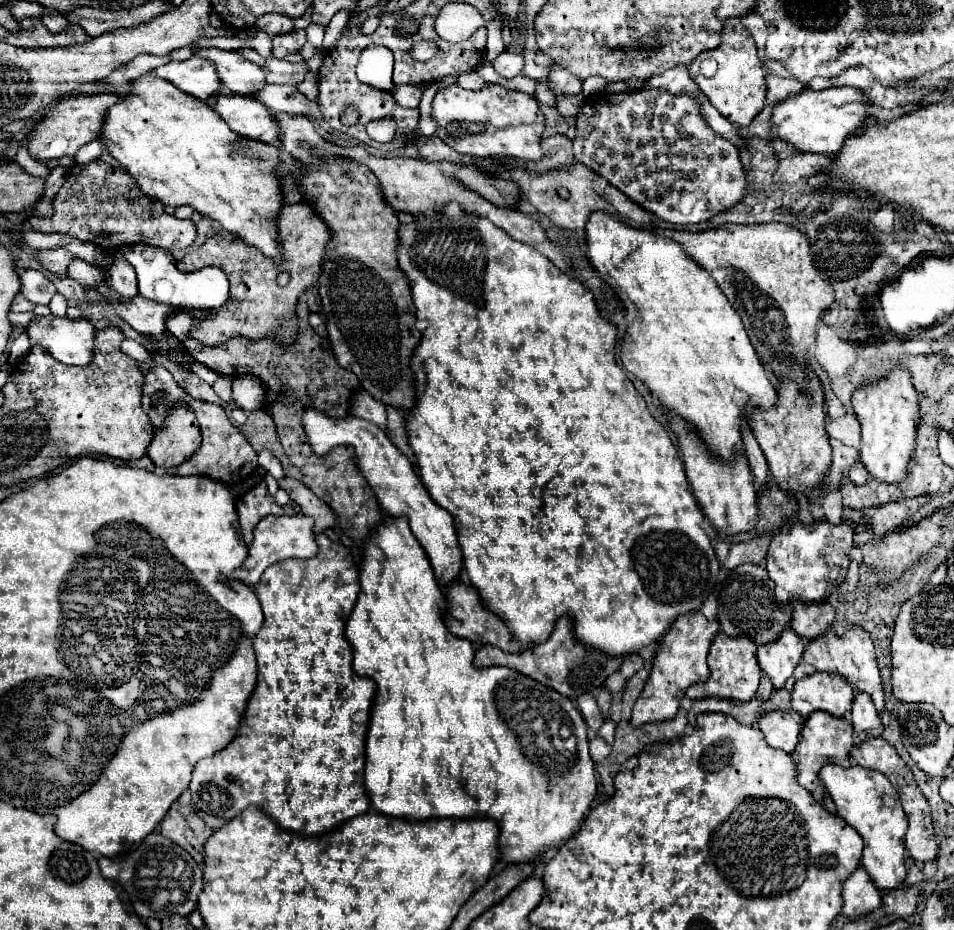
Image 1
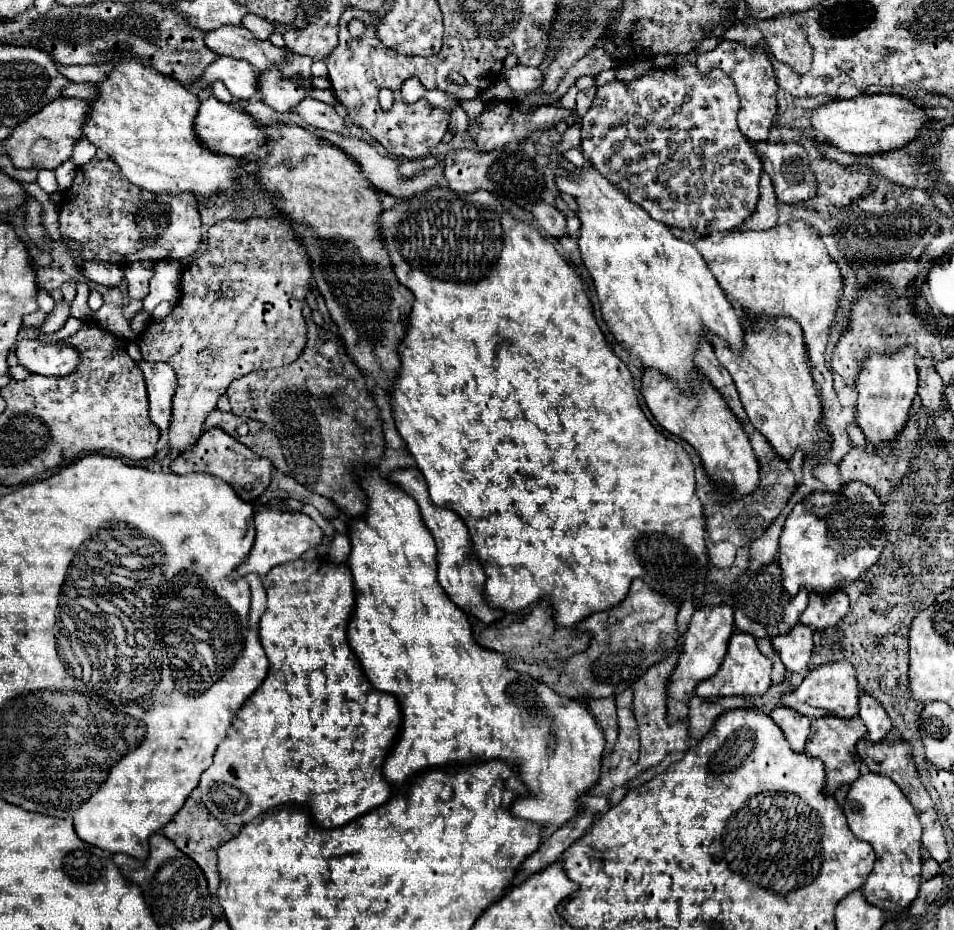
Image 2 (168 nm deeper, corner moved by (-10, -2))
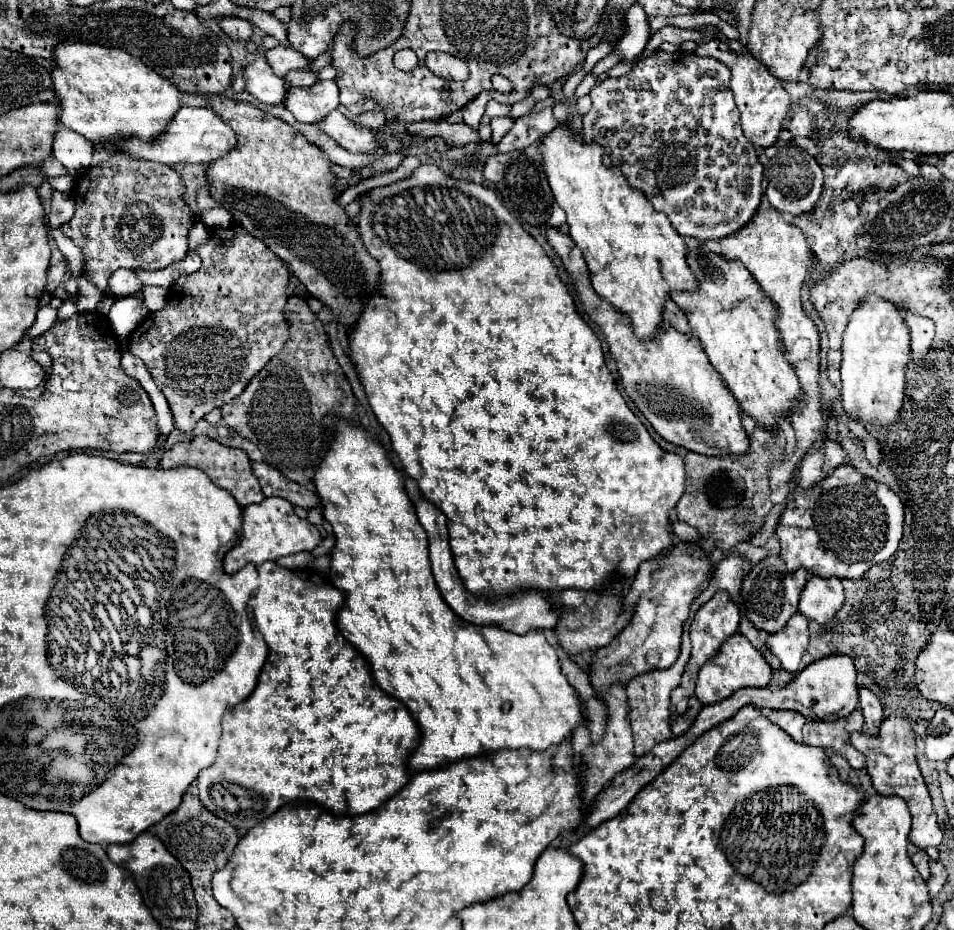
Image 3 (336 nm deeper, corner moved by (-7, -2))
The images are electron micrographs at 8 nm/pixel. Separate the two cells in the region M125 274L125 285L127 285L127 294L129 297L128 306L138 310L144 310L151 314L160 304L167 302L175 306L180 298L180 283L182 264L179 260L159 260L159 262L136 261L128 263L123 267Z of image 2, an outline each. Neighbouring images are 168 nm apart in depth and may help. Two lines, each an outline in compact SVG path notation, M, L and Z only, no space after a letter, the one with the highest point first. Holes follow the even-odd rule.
M159 260L153 263L153 276L149 291L143 301L143 309L151 314L160 304L167 302L175 306L180 298L182 264L179 260Z
M136 261L123 267L125 285L129 297L128 306L136 312L143 309L143 301L149 291L149 283L153 276L153 262Z

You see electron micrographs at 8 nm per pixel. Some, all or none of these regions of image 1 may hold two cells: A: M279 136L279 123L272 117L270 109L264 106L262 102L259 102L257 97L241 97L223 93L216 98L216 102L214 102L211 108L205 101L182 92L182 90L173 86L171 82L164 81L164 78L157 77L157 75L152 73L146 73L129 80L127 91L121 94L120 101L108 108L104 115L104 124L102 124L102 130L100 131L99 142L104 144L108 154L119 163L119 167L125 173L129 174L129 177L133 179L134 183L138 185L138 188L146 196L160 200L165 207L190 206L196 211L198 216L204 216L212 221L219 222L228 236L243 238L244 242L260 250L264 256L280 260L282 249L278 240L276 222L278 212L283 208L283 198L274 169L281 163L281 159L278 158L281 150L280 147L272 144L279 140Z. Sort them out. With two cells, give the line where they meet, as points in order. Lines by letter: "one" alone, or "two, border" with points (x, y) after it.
A: two, border (211, 109), (233, 133), (237, 133), (241, 137), (271, 143)

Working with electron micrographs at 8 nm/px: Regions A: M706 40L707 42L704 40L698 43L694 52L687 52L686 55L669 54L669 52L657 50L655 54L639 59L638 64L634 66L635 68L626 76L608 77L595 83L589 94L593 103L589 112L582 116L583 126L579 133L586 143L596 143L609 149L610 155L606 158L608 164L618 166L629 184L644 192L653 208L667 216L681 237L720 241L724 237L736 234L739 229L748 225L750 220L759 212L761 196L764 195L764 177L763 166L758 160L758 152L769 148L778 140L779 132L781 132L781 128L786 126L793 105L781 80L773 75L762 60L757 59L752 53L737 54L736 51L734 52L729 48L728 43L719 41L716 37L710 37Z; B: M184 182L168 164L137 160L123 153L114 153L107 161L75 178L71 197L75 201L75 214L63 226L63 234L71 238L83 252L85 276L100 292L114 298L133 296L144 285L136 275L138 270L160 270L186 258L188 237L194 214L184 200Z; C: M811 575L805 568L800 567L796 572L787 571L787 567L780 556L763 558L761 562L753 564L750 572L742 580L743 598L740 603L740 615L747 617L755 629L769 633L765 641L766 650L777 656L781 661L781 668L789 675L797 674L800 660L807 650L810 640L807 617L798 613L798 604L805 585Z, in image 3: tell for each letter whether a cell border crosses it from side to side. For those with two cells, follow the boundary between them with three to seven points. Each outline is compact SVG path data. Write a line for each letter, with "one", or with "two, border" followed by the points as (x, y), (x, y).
A: two, border (694, 52), (717, 59), (729, 70), (729, 87), (739, 112), (742, 132), (757, 152)
B: two, border (135, 271), (122, 267), (117, 269), (108, 279), (107, 293)
C: two, border (797, 613), (784, 625), (770, 635)

